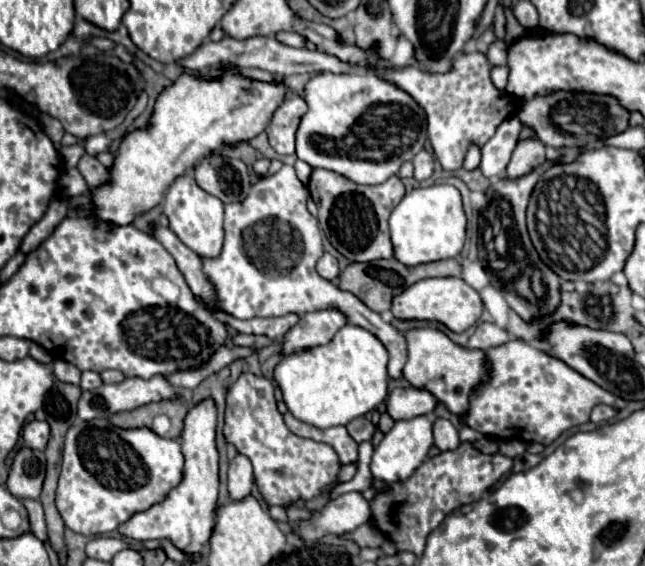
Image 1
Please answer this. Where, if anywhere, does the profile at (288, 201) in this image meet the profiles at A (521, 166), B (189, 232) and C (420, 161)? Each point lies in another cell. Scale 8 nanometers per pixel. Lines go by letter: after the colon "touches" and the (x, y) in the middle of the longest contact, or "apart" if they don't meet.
A: apart
B: touches (223, 237)
C: apart

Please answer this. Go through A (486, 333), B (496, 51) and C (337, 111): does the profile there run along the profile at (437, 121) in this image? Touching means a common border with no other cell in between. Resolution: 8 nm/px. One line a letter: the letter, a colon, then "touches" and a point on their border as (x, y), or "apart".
A: apart
B: touches (488, 60)
C: touches (412, 97)

